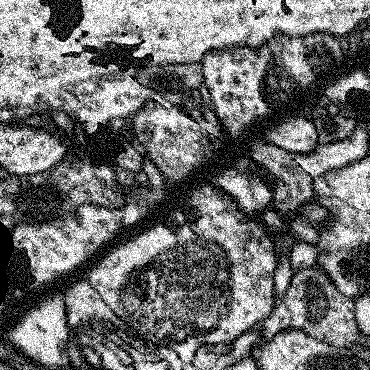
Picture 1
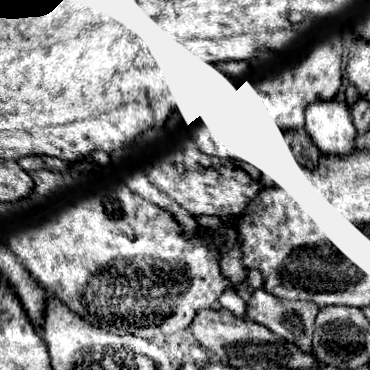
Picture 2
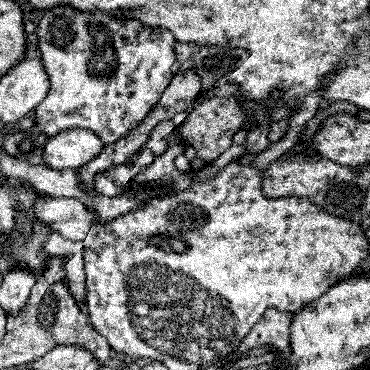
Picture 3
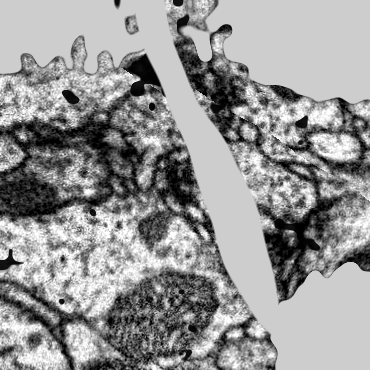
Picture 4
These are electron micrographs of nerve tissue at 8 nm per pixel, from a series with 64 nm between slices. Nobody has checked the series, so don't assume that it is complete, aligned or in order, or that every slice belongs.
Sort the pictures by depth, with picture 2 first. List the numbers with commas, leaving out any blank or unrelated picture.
2, 4, 1, 3

